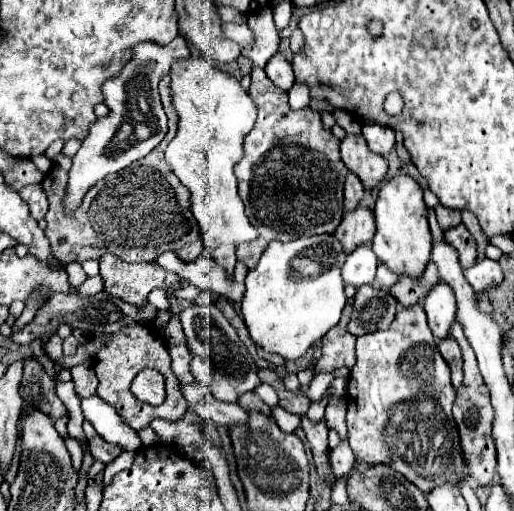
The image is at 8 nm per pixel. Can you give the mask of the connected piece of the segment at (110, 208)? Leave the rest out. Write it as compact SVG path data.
M167 73L159 85L161 101L169 117L169 131L165 139L147 157L131 163L125 171L95 183L83 197L81 207L75 209L75 213L67 213L63 209L63 193L67 187L65 177L71 169L71 157L59 153L53 159L51 173L47 173L43 179L45 191L49 195L45 235L51 241L51 249L59 261L81 263L87 259L99 259L103 253L115 253L127 263L151 263L159 253L165 251L177 253L177 257L183 261L195 261L201 255L203 247L199 237L199 225L195 223L195 217L191 213L189 189L181 185L181 181L163 157L167 143L175 137L177 131L177 113L171 103L169 83L171 77Z

